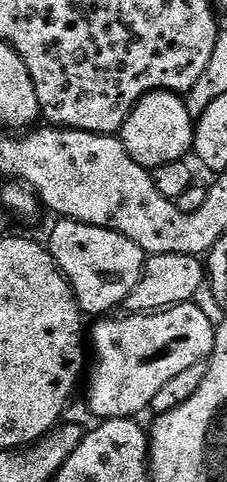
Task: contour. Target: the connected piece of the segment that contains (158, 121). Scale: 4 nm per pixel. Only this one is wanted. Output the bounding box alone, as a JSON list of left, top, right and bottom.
[120,90,195,168]

